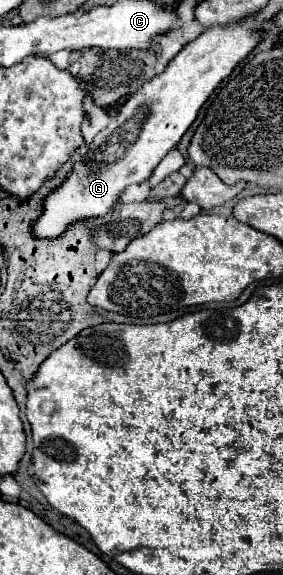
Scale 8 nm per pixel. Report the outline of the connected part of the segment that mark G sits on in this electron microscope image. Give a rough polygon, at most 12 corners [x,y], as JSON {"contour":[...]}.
{"contour":[[213,26],[145,82],[43,200],[35,238],[109,214],[261,42]]}

